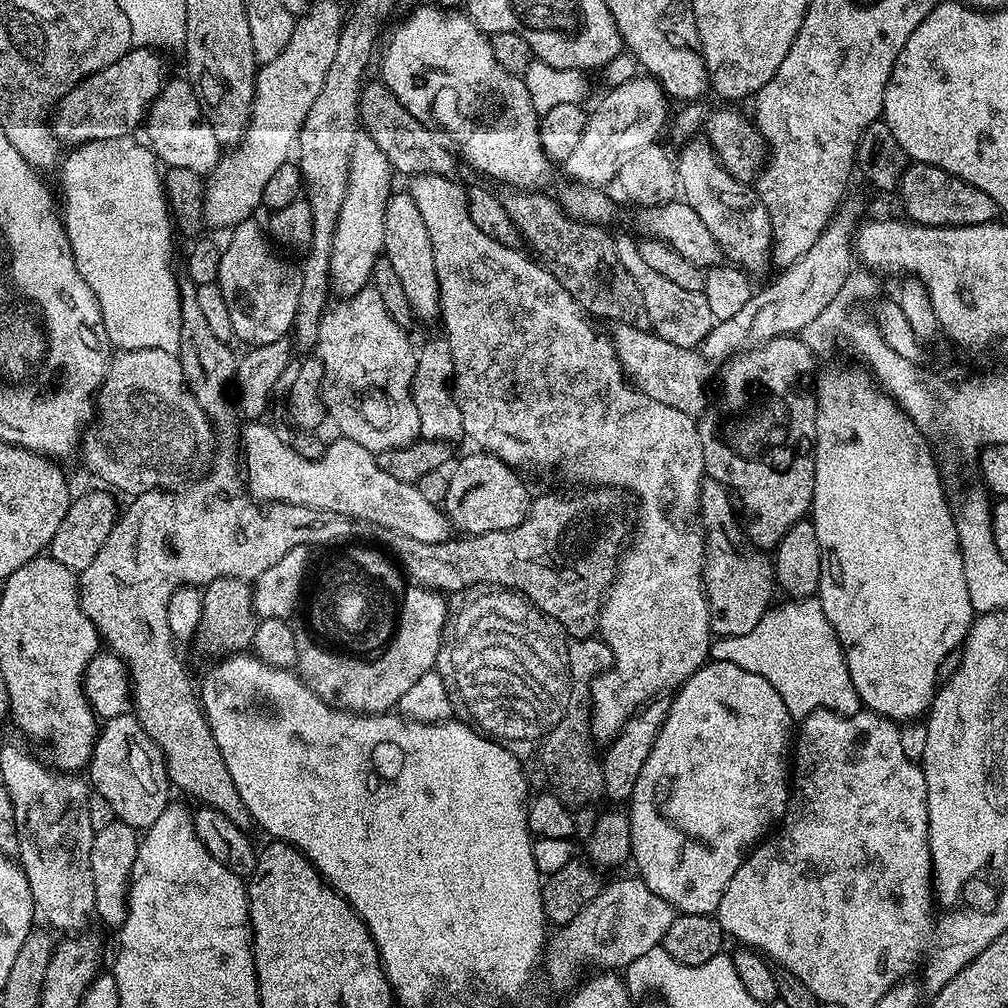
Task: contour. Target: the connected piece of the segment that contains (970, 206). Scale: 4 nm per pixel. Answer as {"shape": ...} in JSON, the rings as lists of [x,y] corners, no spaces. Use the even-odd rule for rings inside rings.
{"shape":[[[909,163],[900,179],[899,196],[904,203],[903,215],[913,224],[925,224],[935,228],[978,226],[993,223],[998,216],[997,206],[990,194],[933,164]]]}

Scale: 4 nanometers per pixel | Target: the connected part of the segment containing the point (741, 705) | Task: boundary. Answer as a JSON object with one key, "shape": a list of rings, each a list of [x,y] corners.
{"shape":[[[709,659],[704,663],[697,672],[692,675],[685,684],[681,684],[675,693],[676,698],[671,699],[668,706],[668,713],[660,727],[658,738],[654,742],[654,746],[650,750],[650,756],[646,758],[646,766],[642,766],[642,774],[638,774],[638,782],[634,782],[634,790],[632,798],[627,805],[626,811],[630,818],[630,834],[632,835],[632,855],[631,859],[636,860],[636,868],[641,877],[646,878],[646,883],[650,886],[650,890],[654,890],[654,894],[658,894],[658,898],[662,898],[667,904],[671,904],[680,914],[702,914],[703,916],[711,916],[715,913],[718,902],[722,902],[722,894],[726,894],[726,886],[730,886],[730,878],[734,878],[734,874],[738,870],[738,866],[743,862],[746,853],[757,842],[763,841],[769,835],[772,823],[783,821],[784,814],[788,810],[788,797],[790,795],[790,749],[794,744],[794,717],[786,710],[786,702],[782,702],[782,694],[778,694],[778,690],[774,690],[774,686],[770,686],[770,682],[766,682],[766,678],[761,678],[759,674],[750,674],[750,670],[742,670],[742,666],[734,666],[734,662],[722,662],[721,660]]]}

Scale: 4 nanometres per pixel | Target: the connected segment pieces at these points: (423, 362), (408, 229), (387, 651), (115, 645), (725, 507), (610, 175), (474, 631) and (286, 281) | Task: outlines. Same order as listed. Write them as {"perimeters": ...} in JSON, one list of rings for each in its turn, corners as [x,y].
{"perimeters":[[[[437,334],[430,337],[424,345],[419,345],[412,379],[412,397],[414,407],[418,409],[418,426],[423,439],[456,442],[456,439],[464,436],[462,410],[458,410],[456,396],[452,393],[452,378],[455,375],[454,354],[450,350],[447,336]]],[[[393,191],[386,206],[386,226],[384,227],[383,255],[390,258],[390,266],[398,274],[410,301],[413,317],[424,320],[436,320],[440,314],[440,287],[438,274],[434,270],[434,250],[430,246],[430,234],[426,230],[426,221],[414,204],[414,198],[407,191]]],[[[408,586],[402,599],[396,634],[379,655],[357,658],[329,650],[319,643],[301,643],[296,649],[295,671],[307,688],[327,704],[350,712],[391,713],[399,705],[402,694],[406,694],[406,690],[410,690],[422,674],[437,667],[440,648],[446,640],[446,625],[450,620],[448,604],[444,600],[447,599],[441,593]]],[[[217,455],[199,480],[200,484],[192,482],[179,490],[143,492],[129,503],[132,505],[125,512],[123,509],[119,513],[116,525],[110,530],[106,542],[102,542],[102,550],[98,550],[94,562],[90,562],[90,566],[79,573],[80,605],[86,618],[90,618],[96,627],[107,651],[118,656],[128,667],[131,711],[146,734],[150,734],[152,741],[164,751],[164,765],[168,767],[171,787],[181,788],[186,795],[200,800],[196,802],[203,807],[226,814],[234,826],[248,830],[254,824],[252,815],[238,794],[238,786],[234,786],[234,778],[230,778],[230,770],[226,770],[226,762],[222,762],[222,754],[200,707],[197,689],[194,684],[192,688],[192,680],[176,653],[177,645],[168,621],[168,603],[179,588],[203,586],[218,578],[255,582],[262,574],[266,574],[266,570],[270,570],[270,566],[275,566],[281,560],[282,554],[294,550],[294,546],[300,546],[302,520],[310,524],[310,520],[320,522],[322,518],[326,520],[340,516],[333,512],[283,503],[269,503],[263,516],[260,513],[261,505],[242,491],[242,472],[237,457],[235,460],[232,456]]],[[[705,479],[700,489],[700,510],[698,513],[698,519],[702,525],[703,531],[706,533],[706,543],[704,545],[704,593],[708,596],[708,610],[712,614],[712,631],[717,637],[721,636],[741,636],[742,634],[750,634],[750,630],[754,630],[754,626],[758,626],[758,622],[762,622],[762,618],[768,613],[768,609],[772,607],[774,603],[774,597],[772,597],[772,588],[774,592],[774,564],[770,559],[767,551],[759,548],[749,547],[748,553],[740,552],[740,544],[736,541],[736,532],[738,536],[738,520],[732,517],[732,504],[734,508],[734,500],[730,495],[727,488],[723,484],[719,484],[716,480]]],[[[639,74],[633,80],[624,80],[617,88],[612,88],[600,100],[600,105],[591,109],[586,131],[582,134],[578,147],[570,158],[562,161],[562,168],[569,181],[580,186],[608,186],[620,173],[620,161],[633,156],[638,150],[657,143],[660,131],[665,131],[670,120],[668,104],[670,97],[663,85],[647,74]]],[[[484,590],[476,595],[480,594],[466,601],[450,624],[452,669],[458,678],[455,691],[476,719],[475,727],[491,739],[503,742],[516,754],[533,789],[549,792],[573,810],[591,805],[604,796],[601,759],[592,738],[591,684],[596,675],[611,668],[613,652],[599,638],[591,636],[575,641],[574,670],[578,674],[572,675],[572,668],[564,657],[561,633],[535,604],[511,590]]],[[[256,218],[244,220],[231,229],[229,236],[232,237],[229,238],[228,244],[223,245],[222,266],[218,266],[216,279],[222,290],[222,298],[226,298],[226,310],[230,310],[232,335],[237,341],[240,339],[244,346],[269,344],[285,339],[291,333],[294,314],[298,314],[298,298],[302,295],[302,274],[299,267],[283,260],[275,252],[277,249],[270,243],[265,229],[258,221]]]]}

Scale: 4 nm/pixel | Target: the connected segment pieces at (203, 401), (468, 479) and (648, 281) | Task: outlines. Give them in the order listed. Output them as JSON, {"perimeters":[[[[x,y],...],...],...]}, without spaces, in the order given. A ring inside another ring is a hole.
{"perimeters":[[[[184,278],[179,281],[179,285],[182,326],[180,327],[178,355],[182,374],[188,384],[190,394],[194,394],[198,406],[202,406],[209,420],[221,433],[222,431],[228,432],[232,428],[232,423],[238,420],[237,409],[230,399],[230,385],[236,375],[238,356],[237,353],[234,354],[228,349],[229,345],[225,341],[214,338],[214,333],[210,331],[210,325],[206,322],[206,317],[198,302],[197,284],[193,280]]],[[[472,450],[469,456],[458,460],[455,461],[456,469],[451,469],[442,505],[453,529],[461,528],[461,533],[481,536],[487,532],[510,530],[528,517],[530,495],[527,486],[516,477],[515,467],[483,450]]],[[[617,235],[616,249],[618,258],[622,258],[622,266],[626,266],[626,270],[630,270],[630,278],[634,278],[634,282],[642,294],[651,331],[655,332],[657,336],[666,338],[666,342],[674,342],[674,346],[699,349],[706,334],[710,334],[714,323],[710,314],[710,305],[706,303],[704,293],[686,290],[683,286],[669,282],[663,274],[654,271],[642,259],[639,243],[635,239],[632,241],[628,236]]]]}

